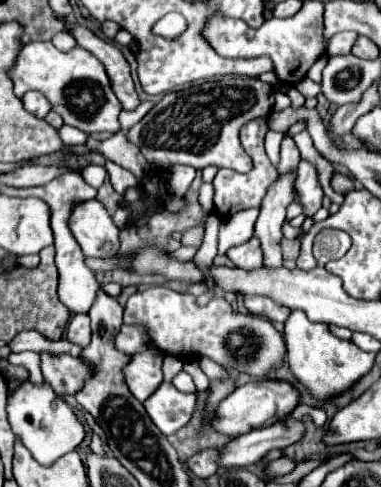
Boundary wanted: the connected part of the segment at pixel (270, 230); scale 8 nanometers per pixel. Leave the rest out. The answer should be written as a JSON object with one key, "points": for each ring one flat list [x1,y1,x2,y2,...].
{"points":[[287,172,279,176,269,188,261,204,259,218,255,222,255,236,261,240,263,256,267,266,281,266,279,240,283,238,281,226,285,222,285,208,295,200,295,178,297,172]]}

